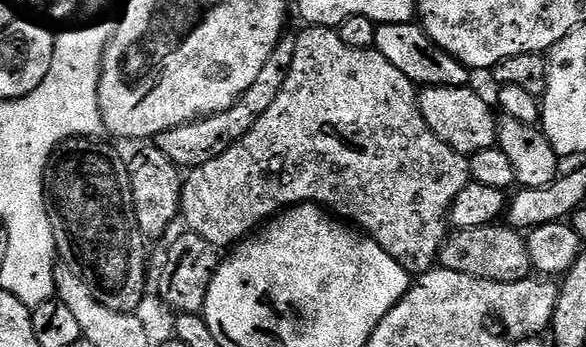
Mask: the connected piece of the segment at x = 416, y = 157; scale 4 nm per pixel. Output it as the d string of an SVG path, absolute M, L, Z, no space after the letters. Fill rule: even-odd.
M314 25L305 30L304 34L296 37L294 55L284 90L280 92L278 99L274 99L274 103L270 103L270 111L266 111L266 115L262 115L258 119L258 123L254 123L254 127L250 127L248 134L238 143L234 143L234 147L230 147L218 159L210 159L210 163L191 170L183 178L180 191L182 221L188 224L185 226L191 232L206 239L206 243L217 247L225 247L224 245L232 247L245 240L253 230L263 226L277 213L290 209L293 205L305 203L319 205L327 209L329 213L351 223L357 230L374 238L378 247L382 247L382 251L386 251L386 255L390 255L390 259L399 263L409 275L427 273L439 262L440 251L450 236L449 213L452 204L458 198L458 193L472 181L472 172L468 169L468 157L454 151L446 143L442 143L442 139L438 139L438 135L434 135L434 131L430 131L420 110L418 86L410 79L406 79L406 75L402 75L402 71L398 71L398 67L394 67L394 63L389 63L376 48L346 47L346 43L342 43L339 32L332 27Z

